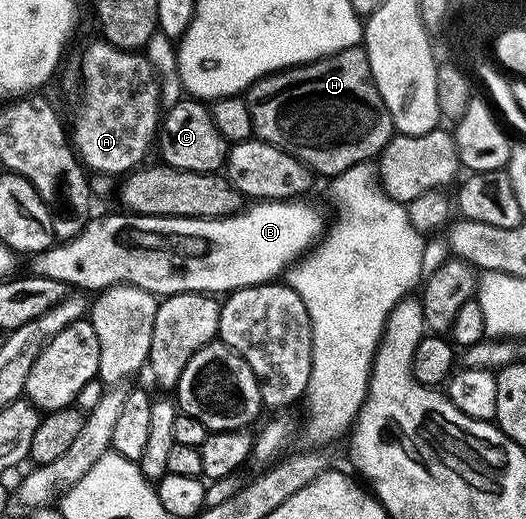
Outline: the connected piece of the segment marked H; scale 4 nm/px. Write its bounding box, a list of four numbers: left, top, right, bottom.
[243,46,395,177]

